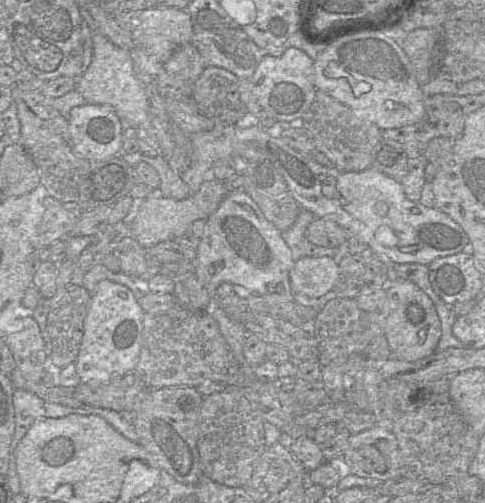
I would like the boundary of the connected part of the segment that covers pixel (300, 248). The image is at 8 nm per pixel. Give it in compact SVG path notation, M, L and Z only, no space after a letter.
M301 209L294 224L282 232L282 238L291 250L294 261L302 257L334 257L339 248L317 246L308 241L306 230L316 216L305 209Z

